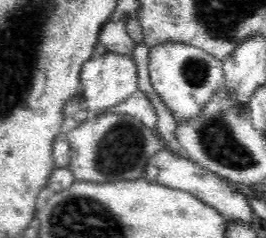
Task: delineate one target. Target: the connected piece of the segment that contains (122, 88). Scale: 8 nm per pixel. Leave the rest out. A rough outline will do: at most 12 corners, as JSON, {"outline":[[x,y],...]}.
{"outline":[[107,51],[84,64],[86,111],[117,106],[138,92],[131,56]]}

